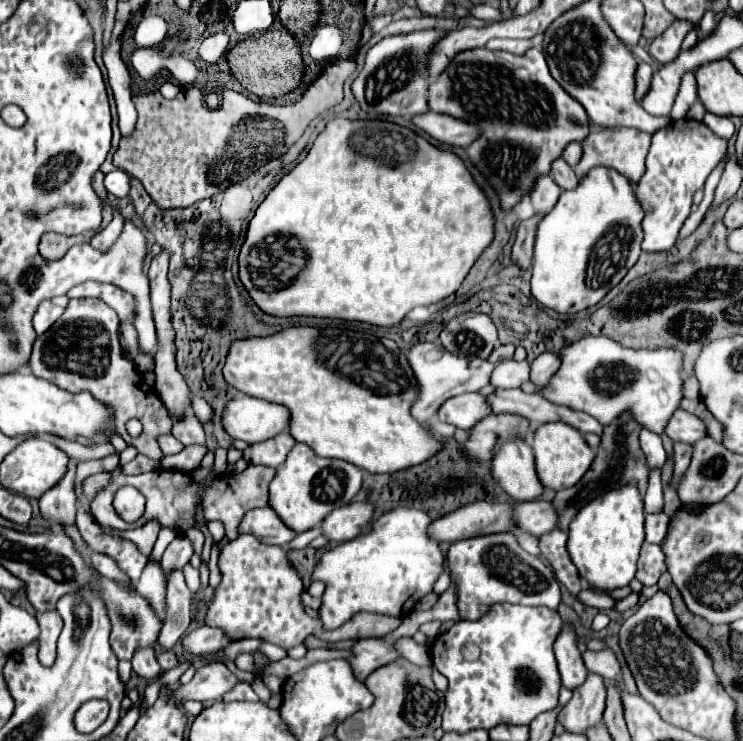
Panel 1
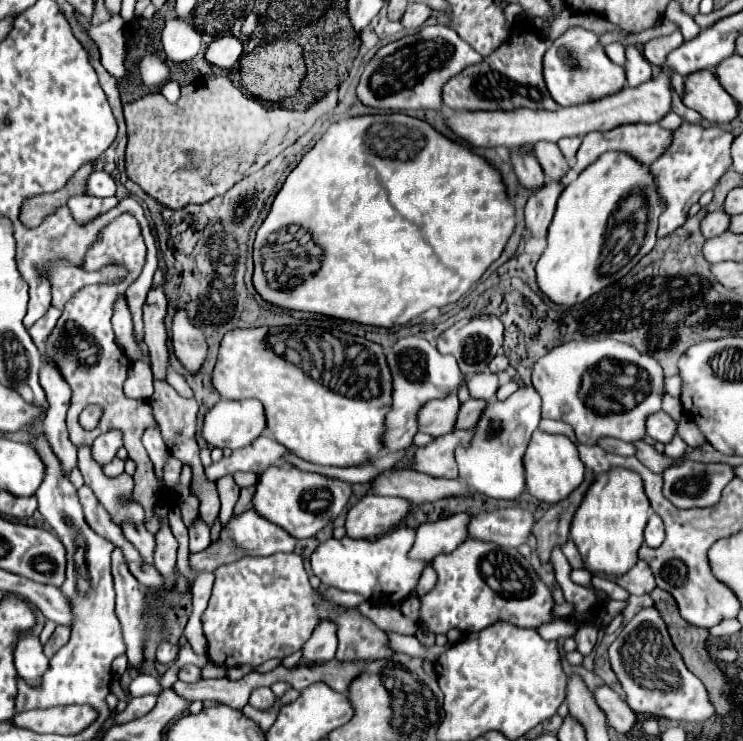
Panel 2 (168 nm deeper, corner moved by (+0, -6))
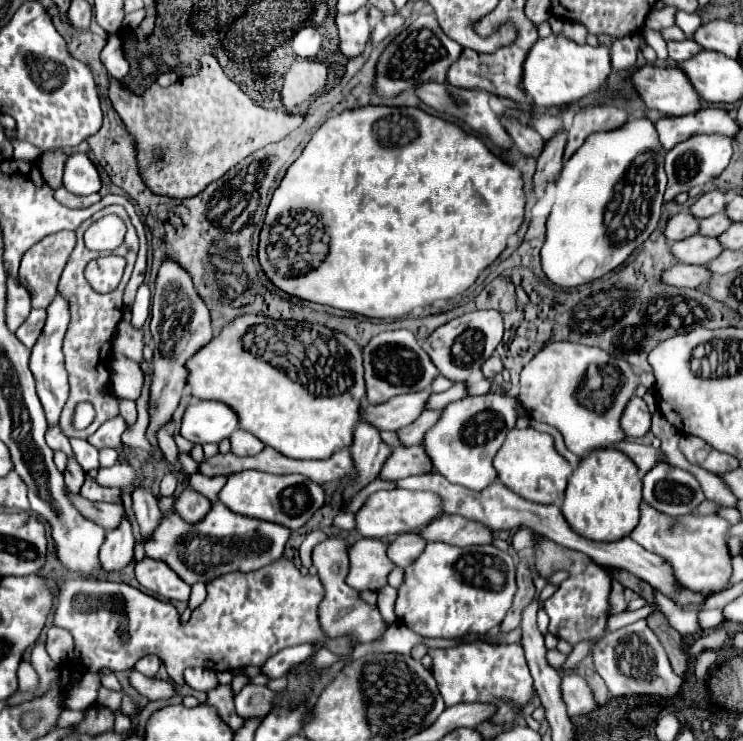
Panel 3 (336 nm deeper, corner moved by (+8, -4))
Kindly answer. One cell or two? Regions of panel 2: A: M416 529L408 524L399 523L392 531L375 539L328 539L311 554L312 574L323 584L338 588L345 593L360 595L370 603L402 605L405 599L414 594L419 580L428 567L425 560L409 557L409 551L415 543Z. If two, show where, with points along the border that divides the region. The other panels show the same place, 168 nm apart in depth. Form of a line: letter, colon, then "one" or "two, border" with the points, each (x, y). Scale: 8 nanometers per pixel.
A: one

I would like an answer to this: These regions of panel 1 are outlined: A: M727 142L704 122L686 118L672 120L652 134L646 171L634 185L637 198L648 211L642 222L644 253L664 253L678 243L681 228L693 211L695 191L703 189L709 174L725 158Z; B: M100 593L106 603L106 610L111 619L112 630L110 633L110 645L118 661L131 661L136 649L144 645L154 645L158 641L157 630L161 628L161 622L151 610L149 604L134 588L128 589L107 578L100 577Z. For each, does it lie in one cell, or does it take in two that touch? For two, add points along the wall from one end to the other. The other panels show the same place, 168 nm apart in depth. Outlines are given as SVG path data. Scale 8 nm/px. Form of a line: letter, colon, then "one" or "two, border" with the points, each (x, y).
A: one
B: one

